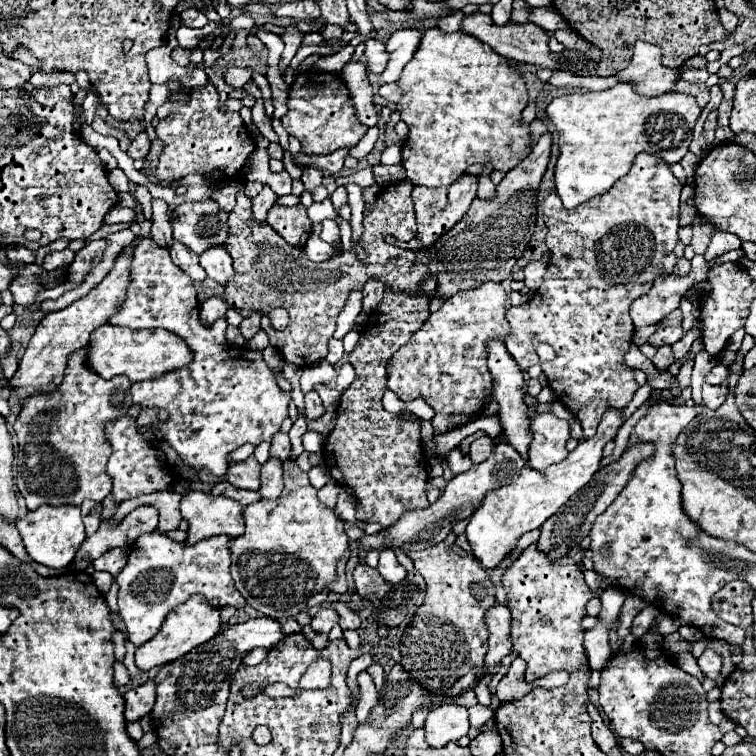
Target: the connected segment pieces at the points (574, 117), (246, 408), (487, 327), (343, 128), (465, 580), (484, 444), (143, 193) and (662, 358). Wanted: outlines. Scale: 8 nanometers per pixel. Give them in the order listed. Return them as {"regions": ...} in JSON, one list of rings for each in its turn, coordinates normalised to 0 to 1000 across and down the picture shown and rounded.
{"regions":[[[[817,110],[815,115],[794,123],[778,120],[778,123],[757,123],[738,128],[725,139],[722,149],[728,168],[738,176],[738,189],[741,189],[741,208],[733,231],[735,255],[741,258],[746,274],[759,276],[762,271],[778,266],[780,261],[802,255],[820,234],[831,229],[844,202],[868,202],[884,218],[897,216],[907,205],[907,197],[915,187],[915,173],[926,155],[926,142],[918,128],[905,123],[878,123],[873,128],[854,128],[841,123],[839,112]]],[[[180,313],[169,329],[175,329],[175,372],[164,401],[143,427],[172,435],[214,433],[246,451],[257,470],[254,480],[243,488],[222,491],[204,504],[177,507],[175,528],[185,538],[209,538],[225,546],[222,557],[206,565],[235,597],[243,615],[262,623],[272,618],[278,626],[294,631],[302,620],[302,602],[310,594],[323,586],[341,589],[357,583],[360,575],[370,570],[373,557],[381,552],[384,520],[370,517],[365,493],[352,485],[344,464],[325,459],[310,462],[299,454],[296,425],[270,433],[262,419],[254,419],[262,417],[257,372],[228,348],[220,327],[206,324],[196,313]]],[[[640,374],[630,382],[619,382],[619,385],[608,385],[601,388],[598,393],[593,393],[587,398],[587,403],[582,406],[582,411],[571,414],[566,419],[566,425],[558,430],[558,435],[553,435],[542,451],[529,459],[513,478],[513,488],[511,488],[511,515],[521,517],[532,530],[545,530],[550,525],[561,525],[563,533],[577,544],[577,552],[571,554],[574,562],[574,573],[590,573],[601,565],[608,565],[624,554],[630,554],[640,538],[643,530],[643,515],[646,515],[646,525],[651,520],[651,496],[643,485],[643,454],[653,446],[669,448],[675,430],[669,425],[669,385],[661,374]]],[[[418,91],[394,97],[389,110],[384,112],[378,139],[381,149],[373,155],[373,165],[378,168],[381,179],[397,187],[397,202],[405,205],[434,205],[444,197],[471,194],[471,189],[487,173],[487,168],[471,157],[463,120],[455,104],[444,97],[419,95]]],[[[595,705],[585,718],[574,724],[540,731],[540,737],[548,742],[550,755],[563,766],[563,790],[561,790],[561,798],[550,806],[545,824],[537,829],[532,840],[529,880],[540,885],[540,893],[548,901],[556,901],[556,906],[561,906],[569,914],[579,914],[579,911],[595,909],[603,898],[608,898],[614,890],[619,890],[627,882],[640,885],[640,869],[646,861],[646,829],[640,816],[643,816],[643,808],[659,798],[656,782],[643,753],[624,737],[624,731],[616,731],[614,726],[603,721],[601,705]]],[[[643,575],[635,578],[635,581],[630,581],[630,583],[624,586],[624,591],[622,591],[622,607],[624,607],[627,612],[640,610],[648,599],[651,599],[651,583],[648,583]]],[[[181,245],[177,259],[183,265],[184,270],[187,271],[192,290],[200,291],[201,288],[201,259],[198,254],[196,253],[196,250],[189,245]]],[[[886,456],[873,459],[873,462],[868,464],[868,470],[865,470],[862,480],[865,480],[865,485],[868,485],[873,493],[884,491],[884,485],[892,480],[892,472],[889,472],[889,459],[886,459]]]]}

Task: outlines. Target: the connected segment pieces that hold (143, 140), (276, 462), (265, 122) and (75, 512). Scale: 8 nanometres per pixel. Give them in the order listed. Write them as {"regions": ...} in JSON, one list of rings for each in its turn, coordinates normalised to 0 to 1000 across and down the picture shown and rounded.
{"regions":[[[[188,173],[180,184],[175,184],[175,189],[172,189],[172,194],[169,194],[167,202],[175,210],[190,210],[196,205],[196,200],[198,200],[198,187],[196,187],[196,179]]],[[[357,604],[347,615],[347,642],[344,655],[349,660],[365,660],[373,652],[373,610],[365,604]]],[[[339,131],[333,143],[333,159],[348,180],[357,188],[368,188],[368,179],[358,167],[357,157],[351,151],[348,131]]],[[[58,665],[50,673],[37,676],[26,689],[21,689],[21,697],[26,702],[26,710],[32,716],[32,724],[40,739],[69,753],[82,753],[93,747],[108,716],[114,713],[103,668],[61,668]]]]}

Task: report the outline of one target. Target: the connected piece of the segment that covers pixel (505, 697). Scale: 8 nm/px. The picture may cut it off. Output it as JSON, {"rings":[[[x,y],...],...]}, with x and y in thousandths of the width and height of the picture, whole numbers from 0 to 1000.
{"rings":[[[680,872],[672,890],[661,898],[659,911],[656,911],[656,922],[667,930],[667,927],[680,927],[696,917],[704,914],[704,906],[693,901],[693,890],[696,890],[696,880],[690,872]]]}

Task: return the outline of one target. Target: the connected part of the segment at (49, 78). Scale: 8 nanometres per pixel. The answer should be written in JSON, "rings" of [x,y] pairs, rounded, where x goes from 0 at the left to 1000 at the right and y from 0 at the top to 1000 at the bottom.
{"rings":[[[45,94],[40,102],[42,115],[69,115],[87,110],[93,112],[98,107],[98,97],[93,94]]]}

